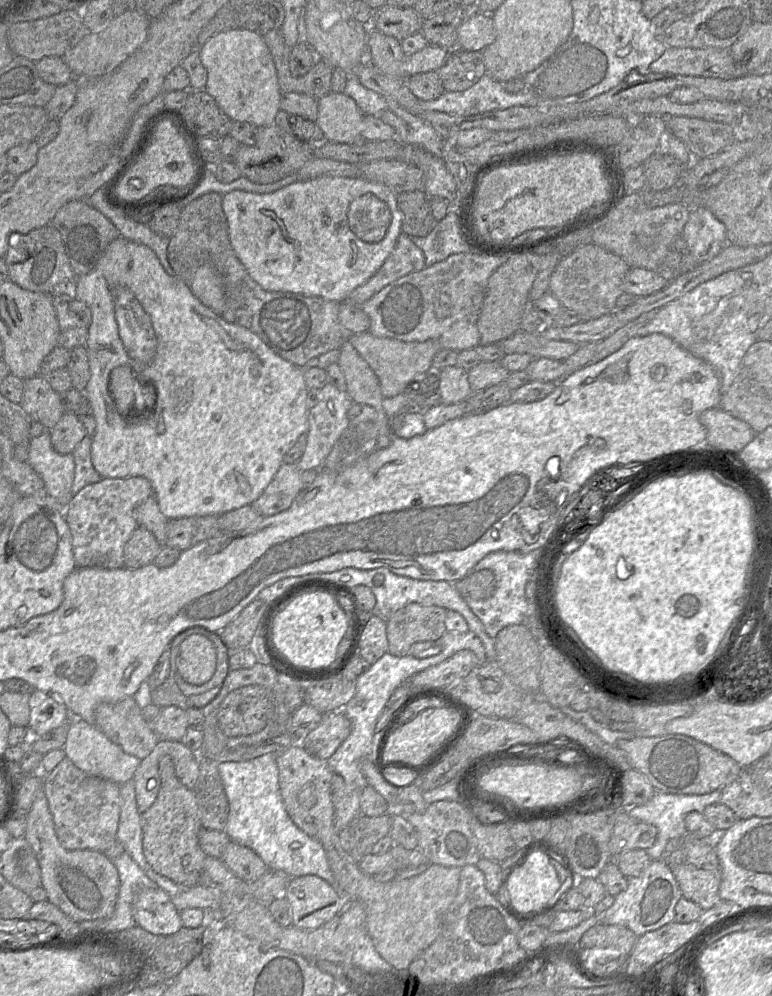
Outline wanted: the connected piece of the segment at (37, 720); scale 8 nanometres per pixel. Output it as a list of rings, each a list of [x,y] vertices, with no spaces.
[[[34,689],[29,694],[31,736],[41,736],[68,722],[68,709],[54,694]]]

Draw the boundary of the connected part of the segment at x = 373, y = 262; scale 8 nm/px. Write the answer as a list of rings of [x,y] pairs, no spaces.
[[[321,176],[307,180],[297,180],[269,193],[231,191],[222,196],[221,206],[231,250],[251,280],[261,289],[269,292],[289,293],[305,297],[318,297],[334,302],[345,302],[355,288],[364,284],[378,271],[394,248],[395,242],[401,233],[402,222],[402,215],[398,210],[396,198],[396,193],[387,186],[361,177]]]

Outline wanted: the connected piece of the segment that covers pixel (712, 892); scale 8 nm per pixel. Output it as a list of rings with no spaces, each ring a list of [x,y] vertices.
[[[691,863],[671,866],[684,898],[701,906],[703,910],[712,908],[720,901],[720,870],[705,870]]]

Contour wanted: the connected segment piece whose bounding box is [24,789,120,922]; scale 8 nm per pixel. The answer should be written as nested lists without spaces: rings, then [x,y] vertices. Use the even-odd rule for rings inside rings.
[[[43,789],[36,792],[32,807],[26,813],[26,820],[24,837],[39,862],[41,886],[47,892],[47,900],[76,922],[111,917],[120,886],[119,874],[112,860],[97,850],[68,850],[61,845]]]

